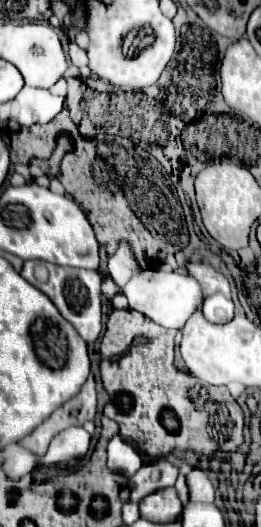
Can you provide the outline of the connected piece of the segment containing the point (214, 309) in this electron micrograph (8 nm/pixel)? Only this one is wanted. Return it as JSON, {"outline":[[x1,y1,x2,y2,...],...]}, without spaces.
{"outline":[[213,294,203,302,203,314,209,322,225,324,233,318,233,302,223,294]]}

